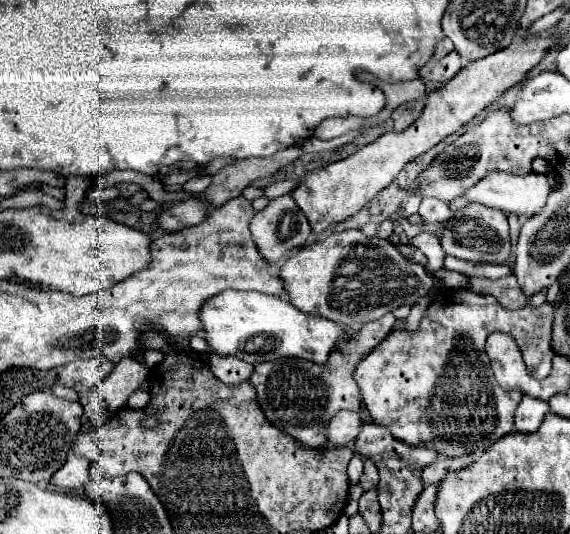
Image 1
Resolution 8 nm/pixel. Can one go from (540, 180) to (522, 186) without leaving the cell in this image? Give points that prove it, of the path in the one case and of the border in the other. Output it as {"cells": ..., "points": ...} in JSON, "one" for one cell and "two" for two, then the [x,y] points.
{"cells":"one","points":[[534,191]]}

